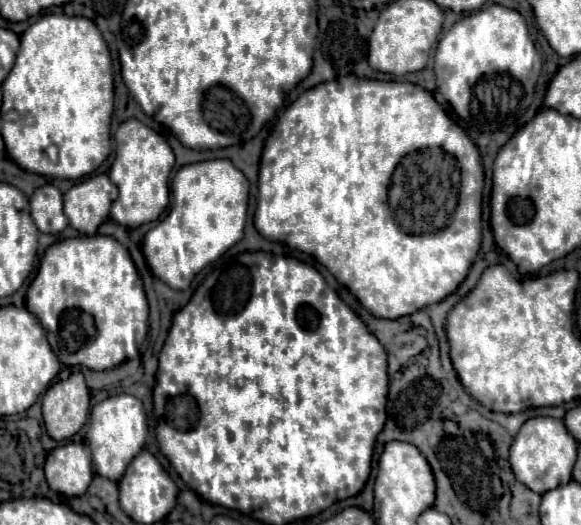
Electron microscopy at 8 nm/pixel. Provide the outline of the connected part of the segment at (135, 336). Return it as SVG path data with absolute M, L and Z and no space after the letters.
M80 235L50 245L28 287L26 307L40 319L56 357L64 365L84 365L94 371L112 369L139 356L139 347L148 333L148 301L142 279L126 247L110 235Z

